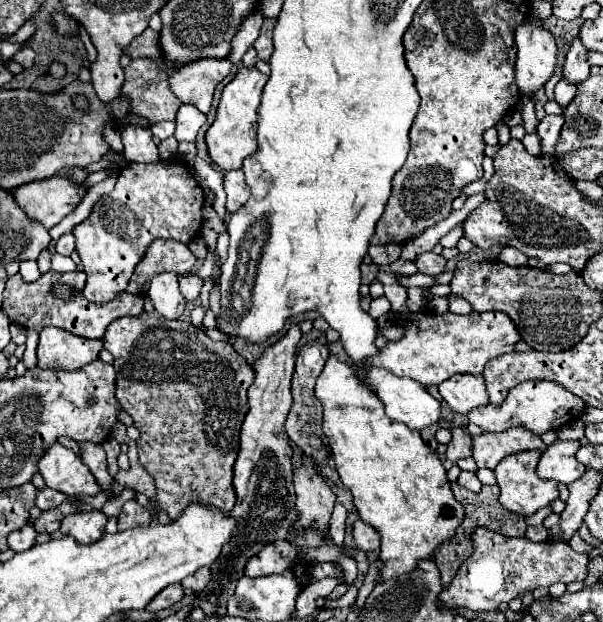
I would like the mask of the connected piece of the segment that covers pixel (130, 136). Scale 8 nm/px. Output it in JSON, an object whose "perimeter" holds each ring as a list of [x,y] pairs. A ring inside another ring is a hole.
{"perimeter":[[[125,125],[121,129],[123,145],[125,145],[125,159],[137,163],[157,163],[161,161],[157,145],[151,139],[151,131],[137,125]]]}

